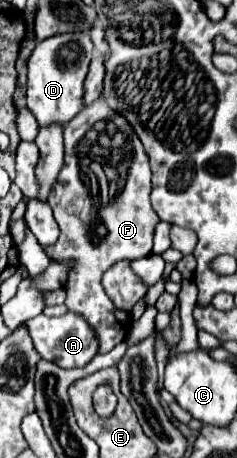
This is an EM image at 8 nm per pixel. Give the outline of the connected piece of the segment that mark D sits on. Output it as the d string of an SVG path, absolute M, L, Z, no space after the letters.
M87 32L57 34L35 44L27 60L27 106L39 126L47 126L51 122L67 124L83 110L83 80L89 70L91 54L93 42Z

